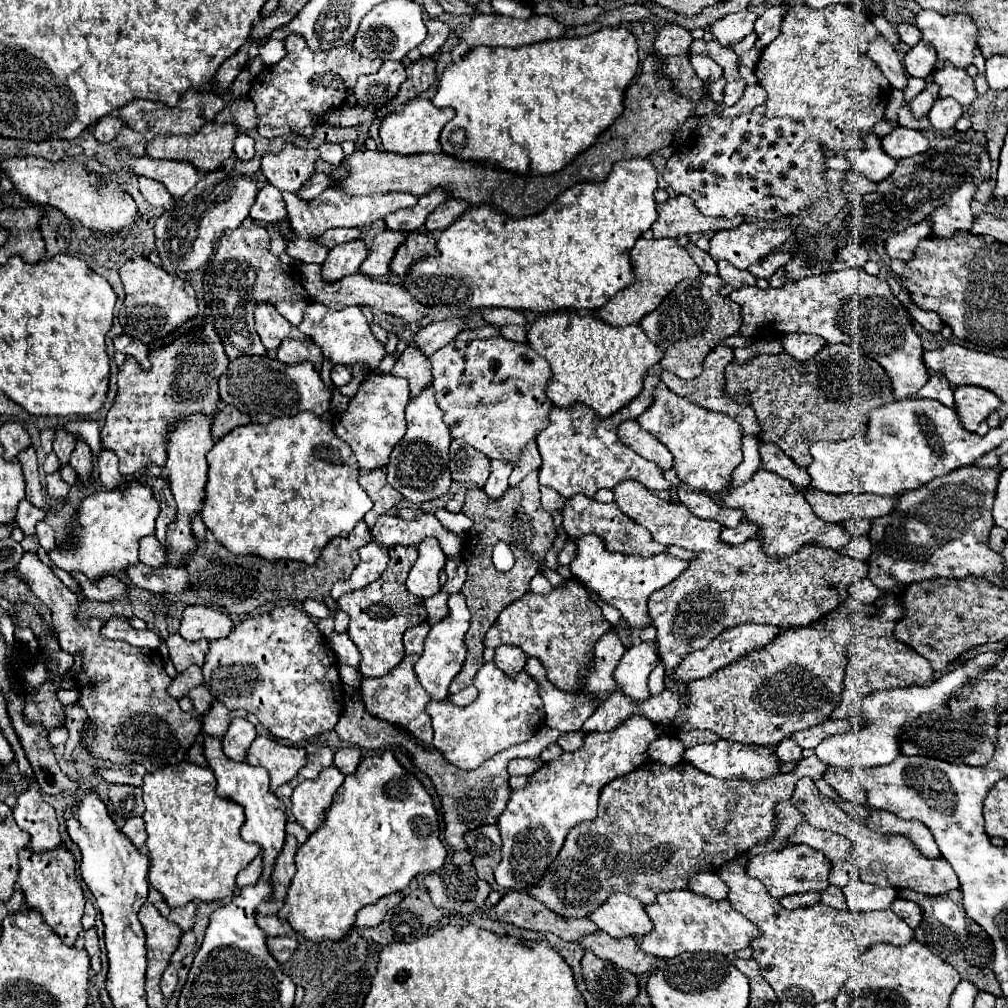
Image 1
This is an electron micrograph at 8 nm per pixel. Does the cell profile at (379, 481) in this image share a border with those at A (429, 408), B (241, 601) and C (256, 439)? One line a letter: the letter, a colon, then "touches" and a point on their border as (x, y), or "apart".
A: touches (391, 484)
B: touches (366, 524)
C: touches (367, 496)

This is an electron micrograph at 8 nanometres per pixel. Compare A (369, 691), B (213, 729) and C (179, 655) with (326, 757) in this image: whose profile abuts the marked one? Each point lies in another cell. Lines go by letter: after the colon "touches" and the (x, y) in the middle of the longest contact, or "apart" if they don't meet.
A: apart
B: apart
C: apart

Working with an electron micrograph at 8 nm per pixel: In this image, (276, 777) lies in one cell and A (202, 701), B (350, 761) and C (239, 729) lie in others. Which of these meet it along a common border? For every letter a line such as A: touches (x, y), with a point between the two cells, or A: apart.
A: apart
B: apart
C: touches (249, 747)

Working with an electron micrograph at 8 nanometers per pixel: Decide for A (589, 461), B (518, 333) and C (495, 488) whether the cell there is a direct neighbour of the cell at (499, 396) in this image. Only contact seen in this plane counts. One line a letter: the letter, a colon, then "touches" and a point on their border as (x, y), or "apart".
A: touches (547, 425)
B: touches (511, 339)
C: touches (504, 461)

